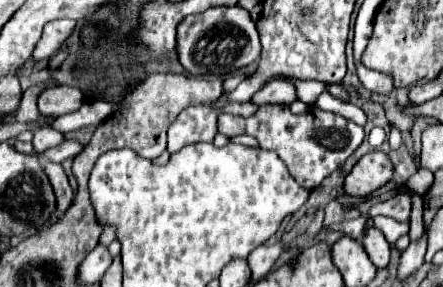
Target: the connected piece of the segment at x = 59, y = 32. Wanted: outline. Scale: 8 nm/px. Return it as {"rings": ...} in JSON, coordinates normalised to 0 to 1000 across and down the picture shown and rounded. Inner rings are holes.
{"rings":[[[120,70],[120,77],[102,84],[97,125],[79,160],[74,202],[79,209],[115,202],[147,153],[156,118],[165,111],[165,91],[169,91],[169,70]]]}

